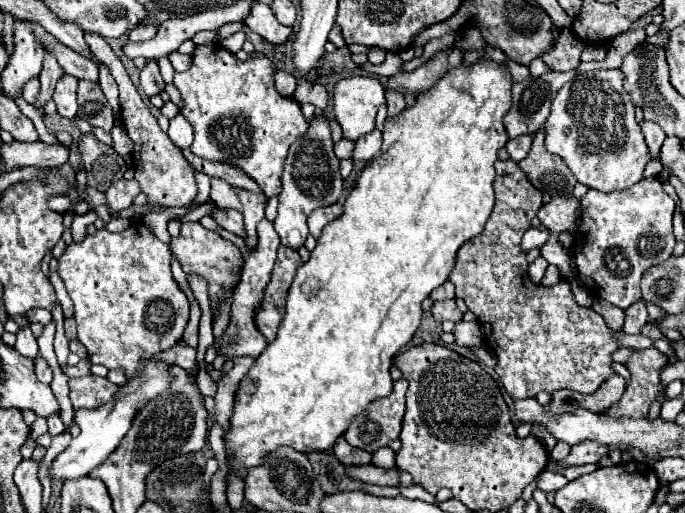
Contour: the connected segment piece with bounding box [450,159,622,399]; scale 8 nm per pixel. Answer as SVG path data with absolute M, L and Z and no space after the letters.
M496 161L496 205L492 215L480 235L466 241L456 253L456 265L450 273L450 281L456 285L456 299L464 299L468 309L476 315L476 321L482 327L482 335L488 341L488 347L494 351L498 363L496 373L500 375L508 395L512 399L536 397L540 391L554 393L558 389L570 389L578 393L594 393L598 387L614 375L612 353L622 349L616 335L602 315L590 307L582 307L574 301L568 281L560 281L552 287L536 285L528 277L528 259L520 249L522 235L530 227L538 209L542 207L542 193L524 177L522 169L514 161Z

